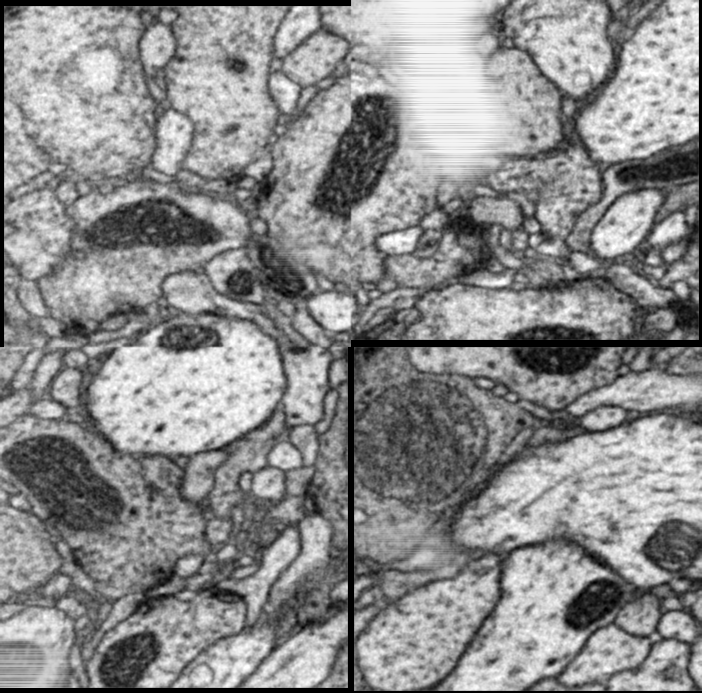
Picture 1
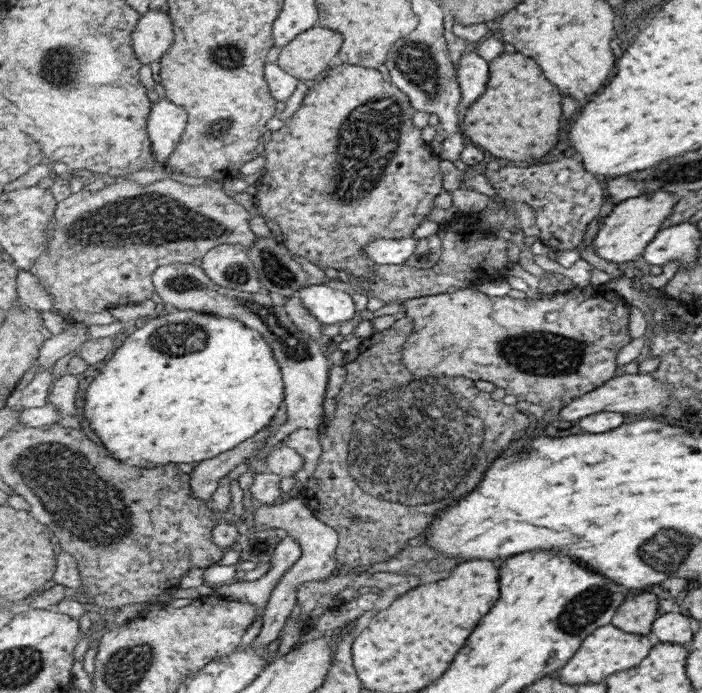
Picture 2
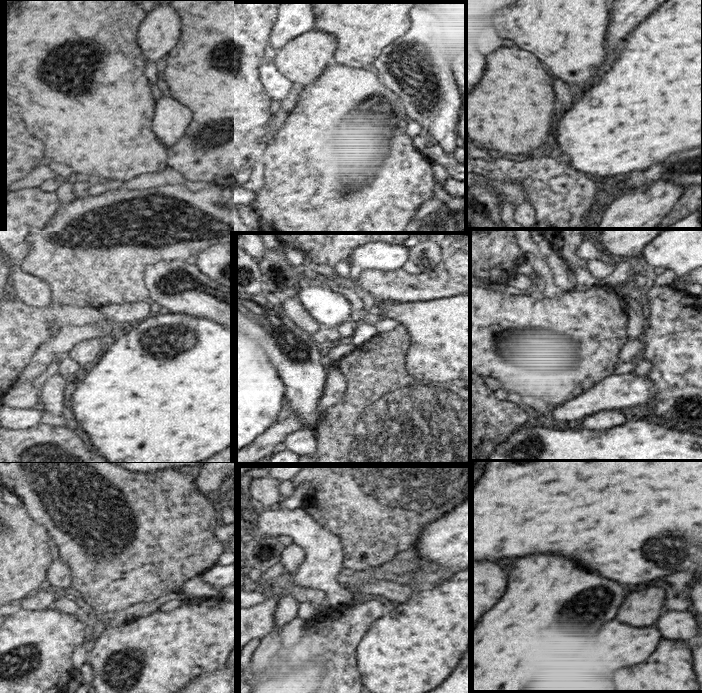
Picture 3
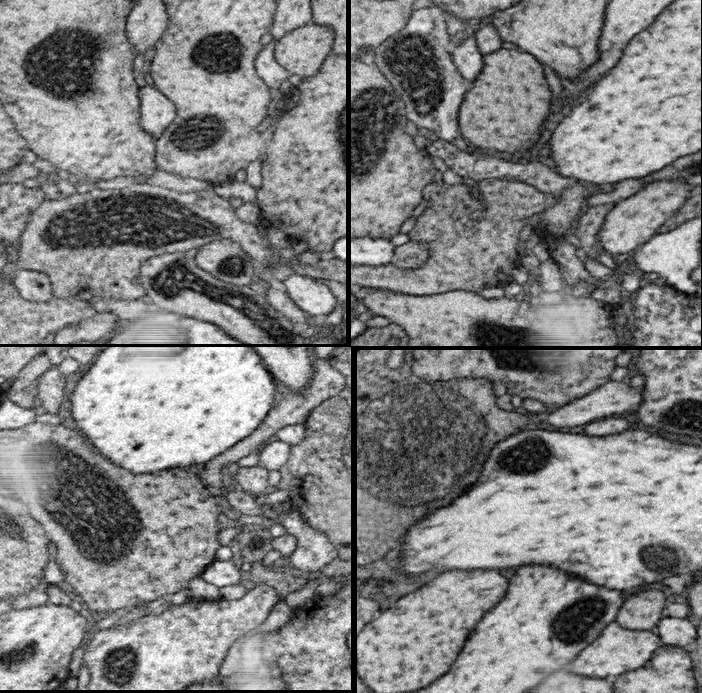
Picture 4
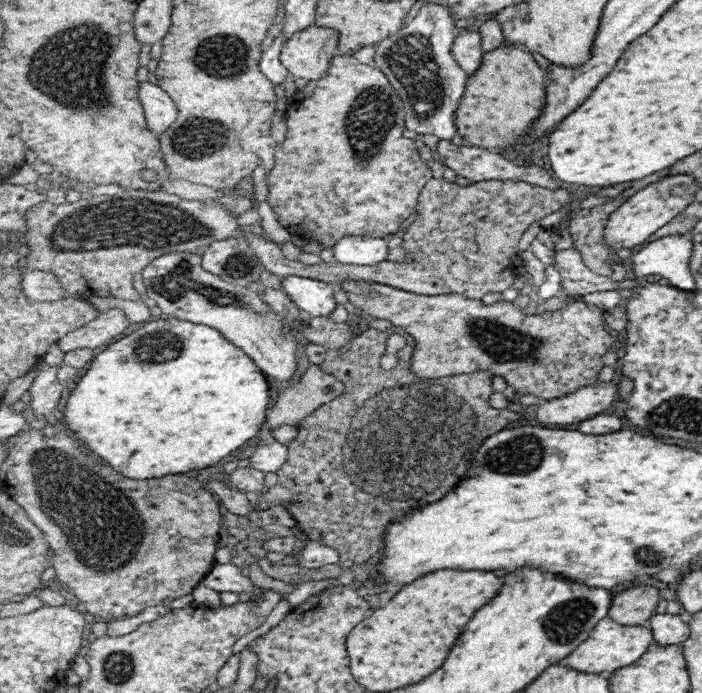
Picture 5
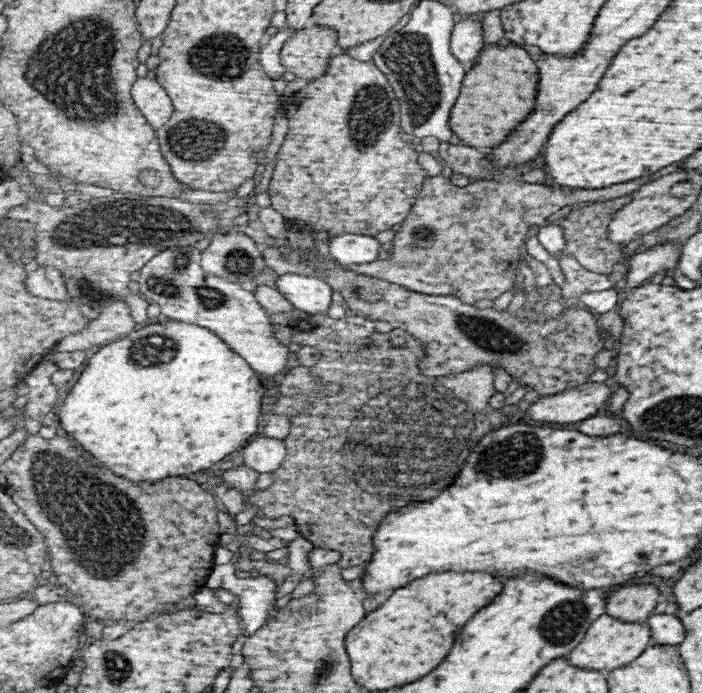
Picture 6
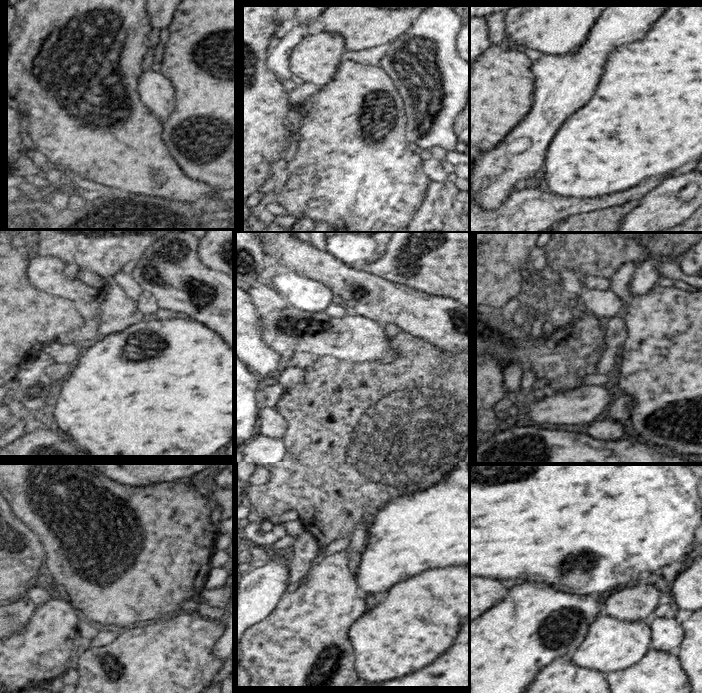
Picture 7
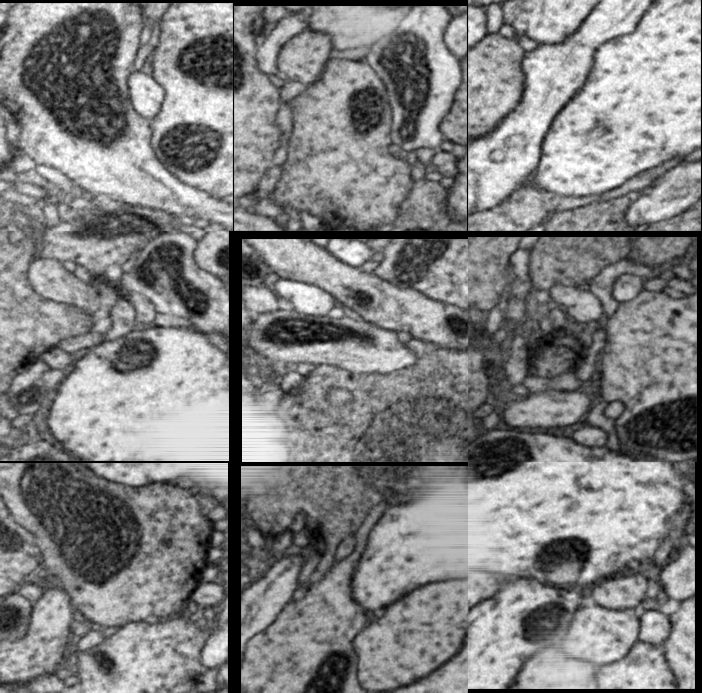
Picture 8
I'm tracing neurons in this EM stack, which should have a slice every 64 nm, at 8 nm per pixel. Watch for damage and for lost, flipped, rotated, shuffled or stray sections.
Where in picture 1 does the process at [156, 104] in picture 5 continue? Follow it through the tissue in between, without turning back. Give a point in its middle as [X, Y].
[176, 132]

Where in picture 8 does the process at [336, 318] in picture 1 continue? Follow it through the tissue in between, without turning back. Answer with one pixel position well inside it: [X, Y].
[307, 299]

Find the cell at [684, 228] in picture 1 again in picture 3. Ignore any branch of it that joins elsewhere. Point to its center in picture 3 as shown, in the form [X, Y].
[683, 249]

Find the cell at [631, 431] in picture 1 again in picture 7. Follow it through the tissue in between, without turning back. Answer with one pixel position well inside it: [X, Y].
[554, 508]

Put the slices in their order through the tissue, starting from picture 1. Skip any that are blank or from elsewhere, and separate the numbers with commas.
1, 2, 3, 4, 5, 6, 7, 8

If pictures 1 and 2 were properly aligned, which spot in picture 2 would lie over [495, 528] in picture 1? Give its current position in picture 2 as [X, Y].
[493, 530]

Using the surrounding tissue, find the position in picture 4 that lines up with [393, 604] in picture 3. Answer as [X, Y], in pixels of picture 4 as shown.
[392, 601]

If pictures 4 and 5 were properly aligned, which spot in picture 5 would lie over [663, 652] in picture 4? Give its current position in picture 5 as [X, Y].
[657, 649]

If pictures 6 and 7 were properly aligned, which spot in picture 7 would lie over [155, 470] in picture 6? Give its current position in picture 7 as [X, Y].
[152, 473]

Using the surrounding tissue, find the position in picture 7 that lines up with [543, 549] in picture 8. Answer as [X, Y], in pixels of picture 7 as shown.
[553, 557]

